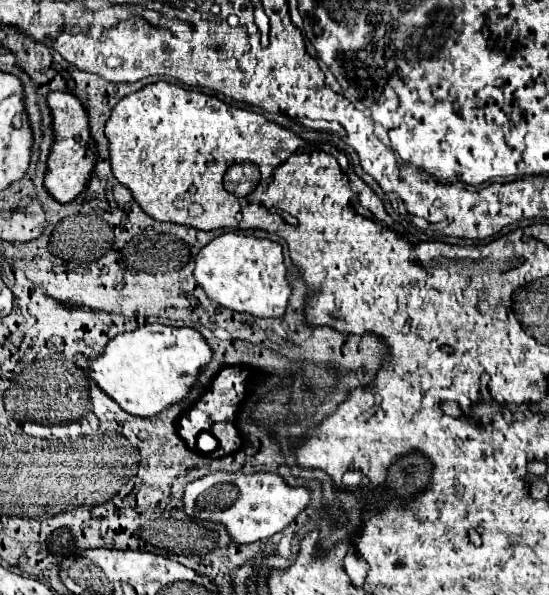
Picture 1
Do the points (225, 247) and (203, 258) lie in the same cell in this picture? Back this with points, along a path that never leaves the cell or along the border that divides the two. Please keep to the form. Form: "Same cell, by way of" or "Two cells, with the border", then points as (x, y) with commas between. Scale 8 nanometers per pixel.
Same cell, by way of (214, 254)

